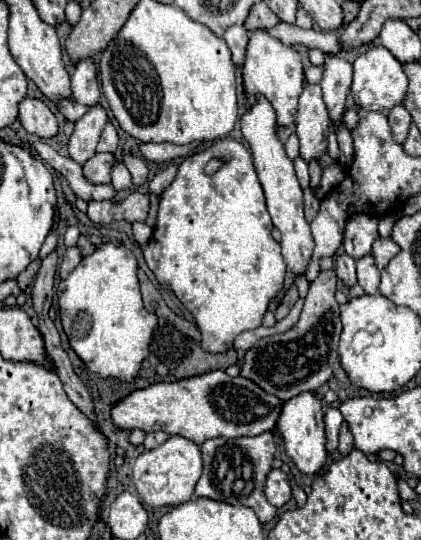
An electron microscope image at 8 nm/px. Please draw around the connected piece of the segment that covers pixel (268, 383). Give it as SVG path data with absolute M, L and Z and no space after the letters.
M323 270L309 286L299 322L287 332L263 338L255 346L251 346L245 352L241 376L255 382L267 394L273 394L279 400L289 400L301 392L317 390L319 386L323 386L331 378L333 364L337 362L337 344L341 334L335 284L335 270Z

